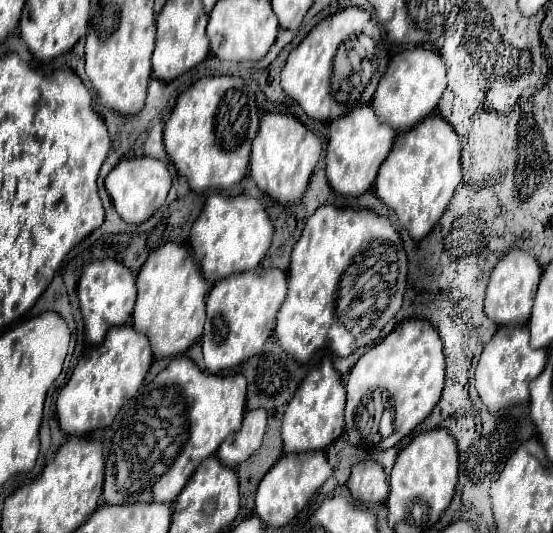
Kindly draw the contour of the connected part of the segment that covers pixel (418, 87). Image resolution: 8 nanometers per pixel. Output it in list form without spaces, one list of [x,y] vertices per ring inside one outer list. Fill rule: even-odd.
[[[429,49],[401,51],[389,61],[387,71],[377,85],[371,105],[375,107],[379,119],[383,119],[395,131],[409,131],[415,123],[419,123],[419,119],[425,119],[437,109],[437,101],[441,99],[445,87],[447,65],[437,51]]]

